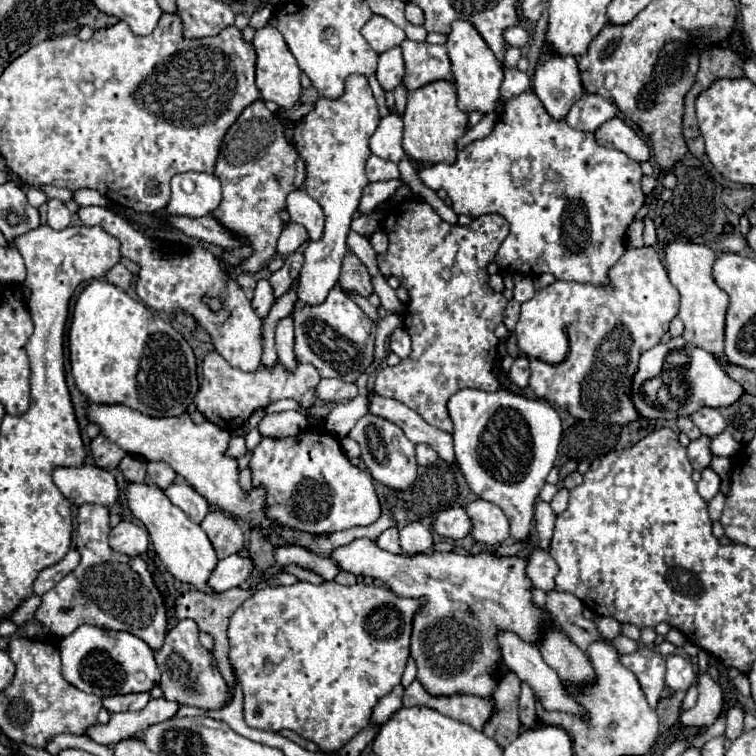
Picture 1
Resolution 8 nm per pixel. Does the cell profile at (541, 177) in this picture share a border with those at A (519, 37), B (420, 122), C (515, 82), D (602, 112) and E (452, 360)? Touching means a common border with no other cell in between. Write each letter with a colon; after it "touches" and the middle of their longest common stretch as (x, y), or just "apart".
A: apart
B: touches (445, 162)
C: touches (518, 95)
D: touches (575, 128)
E: touches (508, 227)

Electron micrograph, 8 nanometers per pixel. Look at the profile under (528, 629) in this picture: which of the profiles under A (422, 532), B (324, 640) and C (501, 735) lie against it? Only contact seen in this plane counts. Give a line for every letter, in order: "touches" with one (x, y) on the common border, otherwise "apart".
A: touches (416, 553)
B: touches (413, 614)
C: touches (496, 687)

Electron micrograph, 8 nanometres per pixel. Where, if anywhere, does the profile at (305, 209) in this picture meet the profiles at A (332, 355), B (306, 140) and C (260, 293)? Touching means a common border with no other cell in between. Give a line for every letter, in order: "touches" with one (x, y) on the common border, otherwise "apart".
A: apart
B: touches (320, 210)
C: apart

